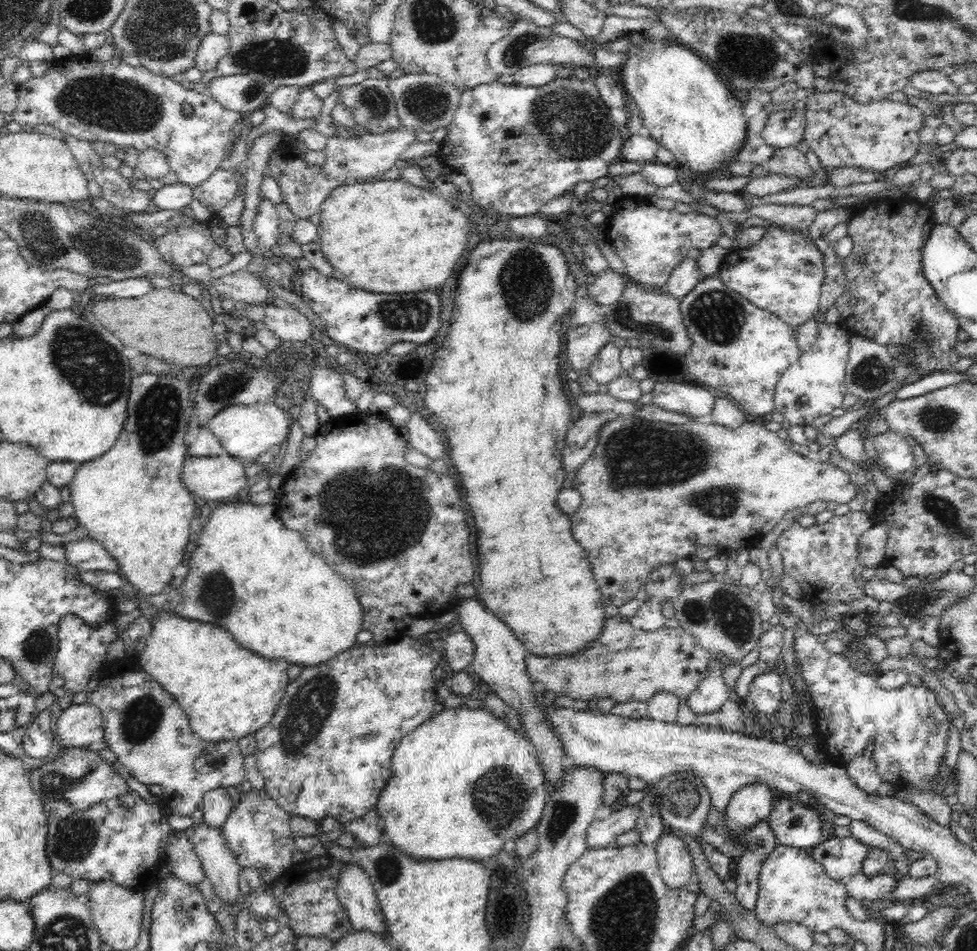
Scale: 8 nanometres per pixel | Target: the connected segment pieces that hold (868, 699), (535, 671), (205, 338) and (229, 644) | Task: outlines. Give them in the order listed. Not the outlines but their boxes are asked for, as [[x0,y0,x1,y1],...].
[[794,621,952,793],[526,615,713,703],[89,288,218,366],[138,606,290,742]]

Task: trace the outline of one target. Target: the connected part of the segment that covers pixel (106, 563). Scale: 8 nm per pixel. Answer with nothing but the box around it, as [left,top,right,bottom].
[61,538,118,572]

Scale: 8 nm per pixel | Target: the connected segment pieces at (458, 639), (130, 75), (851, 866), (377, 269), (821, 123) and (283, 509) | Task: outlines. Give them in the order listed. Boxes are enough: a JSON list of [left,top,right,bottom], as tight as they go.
[[442,627,474,672],[12,54,247,189],[812,838,870,881],[317,180,472,294],[804,90,925,172],[277,411,476,644]]

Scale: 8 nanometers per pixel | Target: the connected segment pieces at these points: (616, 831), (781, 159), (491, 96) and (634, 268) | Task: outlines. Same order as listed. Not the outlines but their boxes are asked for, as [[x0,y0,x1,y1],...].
[[587,805,640,850],[769,146,813,180],[438,77,626,219],[606,196,724,293]]

